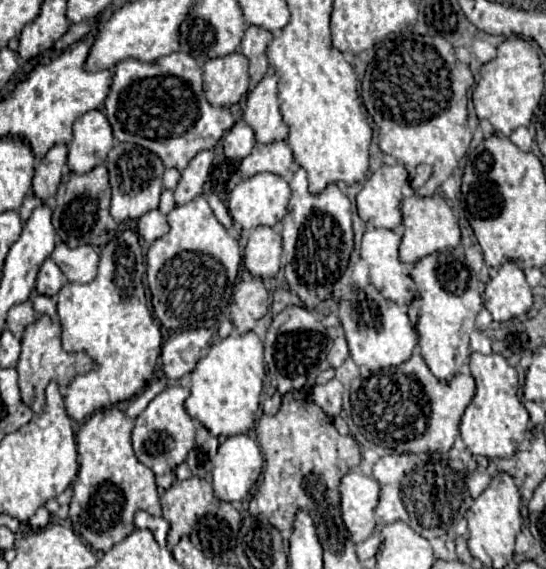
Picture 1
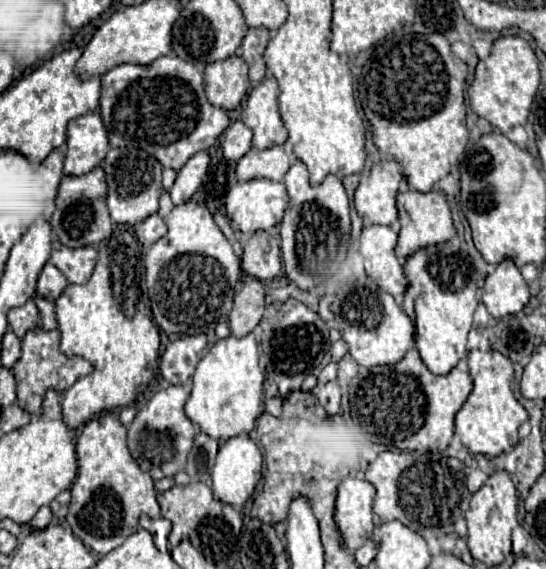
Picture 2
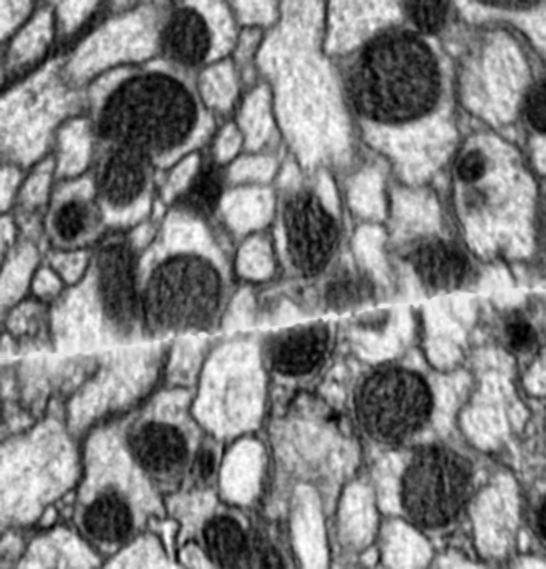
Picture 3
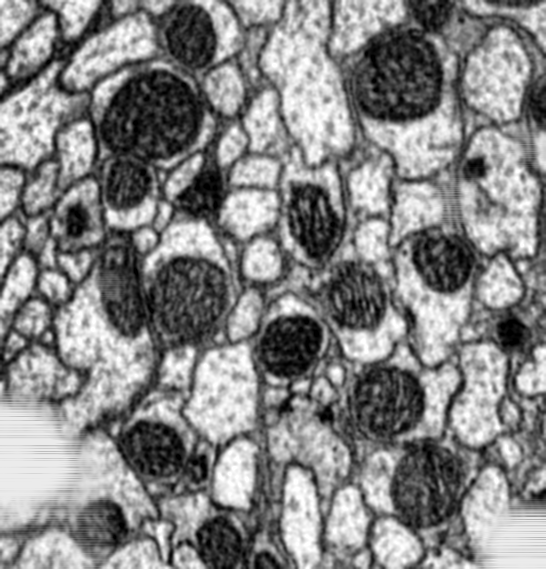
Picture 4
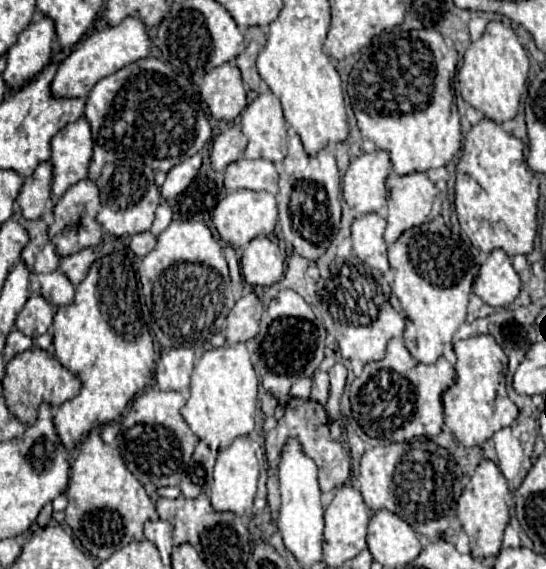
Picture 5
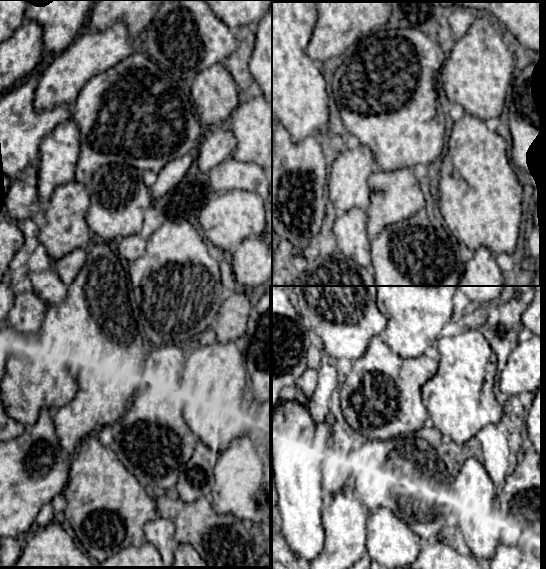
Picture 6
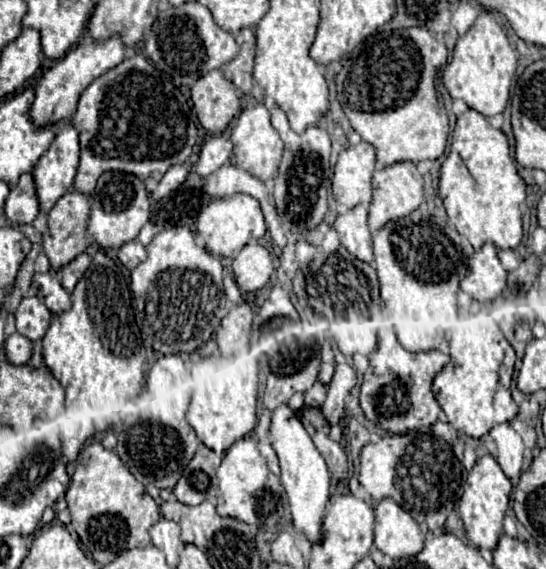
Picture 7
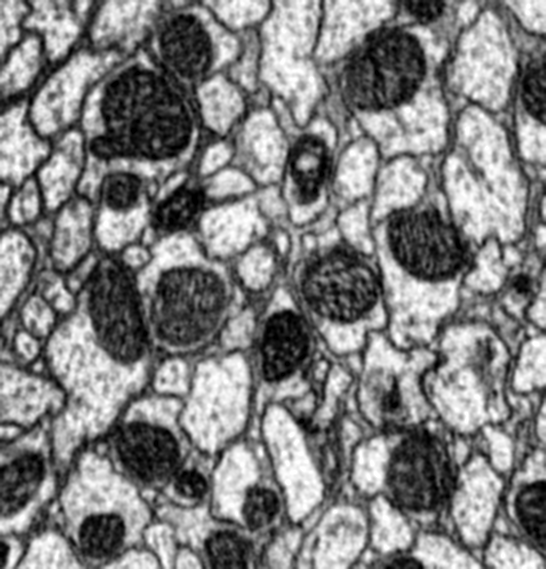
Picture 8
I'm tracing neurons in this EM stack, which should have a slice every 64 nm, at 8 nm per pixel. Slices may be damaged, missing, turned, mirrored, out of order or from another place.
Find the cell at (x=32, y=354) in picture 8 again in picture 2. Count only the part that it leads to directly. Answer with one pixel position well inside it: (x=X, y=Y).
(x=11, y=349)

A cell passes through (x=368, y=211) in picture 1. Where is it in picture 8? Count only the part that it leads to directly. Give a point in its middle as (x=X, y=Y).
(x=355, y=175)

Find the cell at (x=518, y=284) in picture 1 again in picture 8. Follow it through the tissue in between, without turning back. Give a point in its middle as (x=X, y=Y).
(x=488, y=274)

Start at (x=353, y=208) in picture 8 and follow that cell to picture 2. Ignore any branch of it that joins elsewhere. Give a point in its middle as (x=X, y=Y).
(x=378, y=243)

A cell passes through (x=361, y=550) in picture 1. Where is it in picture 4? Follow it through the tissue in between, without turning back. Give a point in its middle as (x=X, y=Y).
(x=361, y=562)

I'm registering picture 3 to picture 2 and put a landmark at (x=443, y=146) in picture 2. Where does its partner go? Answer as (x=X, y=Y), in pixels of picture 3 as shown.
(x=437, y=146)

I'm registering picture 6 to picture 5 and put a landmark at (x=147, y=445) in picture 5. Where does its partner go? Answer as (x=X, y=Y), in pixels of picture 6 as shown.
(x=148, y=444)

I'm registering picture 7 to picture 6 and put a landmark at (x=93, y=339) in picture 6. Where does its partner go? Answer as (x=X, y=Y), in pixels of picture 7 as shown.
(x=97, y=345)

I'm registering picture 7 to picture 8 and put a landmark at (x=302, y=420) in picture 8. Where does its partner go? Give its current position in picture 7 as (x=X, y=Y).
(x=308, y=419)

